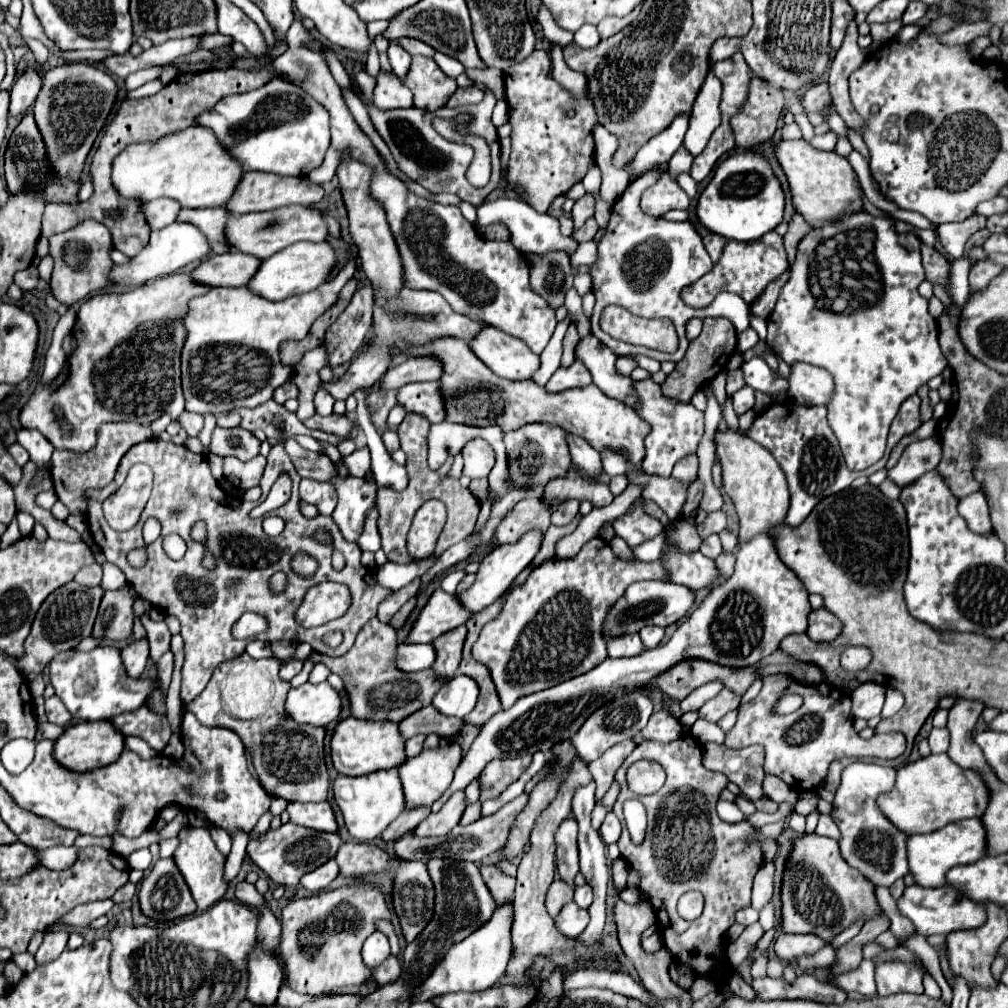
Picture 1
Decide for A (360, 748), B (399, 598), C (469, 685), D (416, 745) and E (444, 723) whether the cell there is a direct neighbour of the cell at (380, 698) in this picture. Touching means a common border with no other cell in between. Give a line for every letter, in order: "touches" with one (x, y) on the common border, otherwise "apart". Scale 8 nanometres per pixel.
A: touches (374, 719)
B: touches (382, 621)
C: touches (438, 691)
D: apart
E: touches (415, 711)

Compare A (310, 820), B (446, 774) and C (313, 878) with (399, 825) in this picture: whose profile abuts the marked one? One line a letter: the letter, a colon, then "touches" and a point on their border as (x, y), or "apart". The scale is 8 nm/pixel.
A: apart
B: touches (418, 805)
C: apart

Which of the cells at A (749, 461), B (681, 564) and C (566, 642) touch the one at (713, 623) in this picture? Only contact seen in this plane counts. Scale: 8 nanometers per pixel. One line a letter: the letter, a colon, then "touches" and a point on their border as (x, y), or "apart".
A: touches (751, 538)
B: touches (716, 586)
C: touches (554, 685)

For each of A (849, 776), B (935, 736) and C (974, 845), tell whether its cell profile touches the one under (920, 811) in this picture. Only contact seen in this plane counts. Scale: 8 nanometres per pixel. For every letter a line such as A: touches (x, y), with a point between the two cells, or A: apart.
A: touches (883, 812)
B: touches (938, 753)
C: touches (945, 825)

